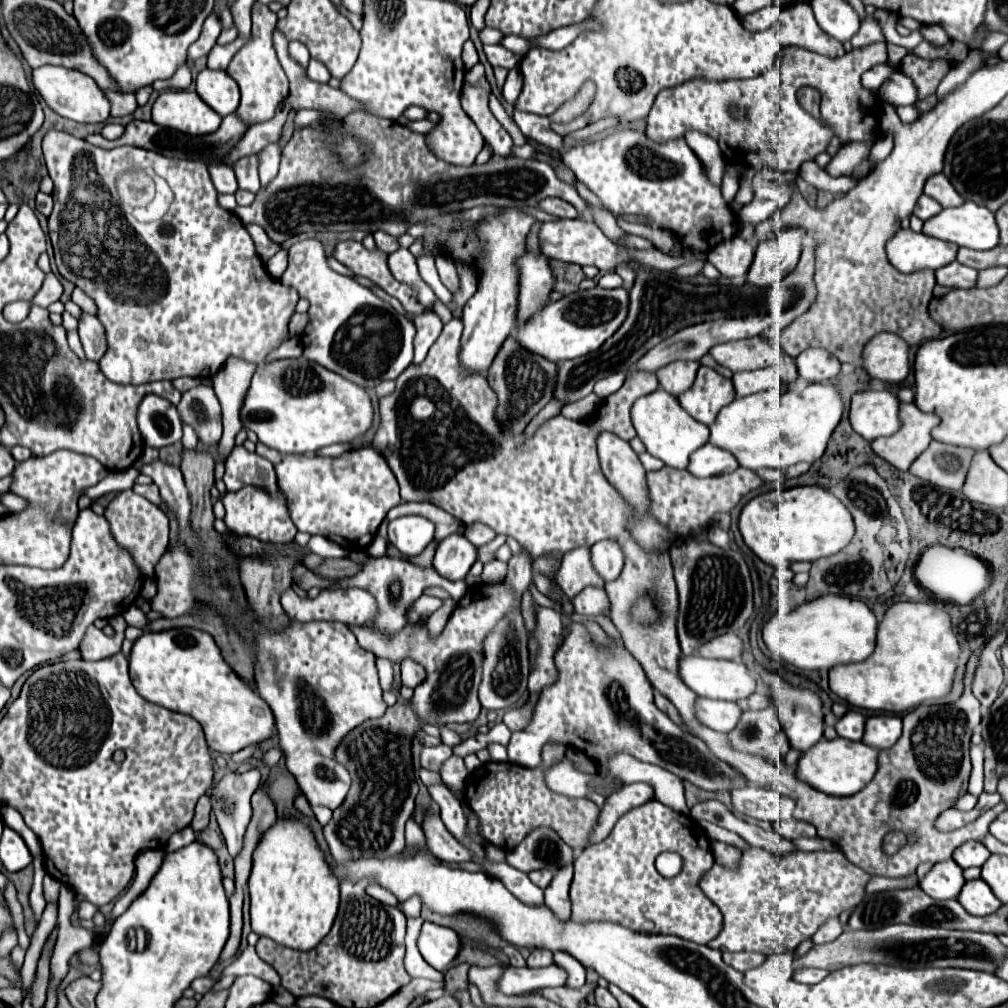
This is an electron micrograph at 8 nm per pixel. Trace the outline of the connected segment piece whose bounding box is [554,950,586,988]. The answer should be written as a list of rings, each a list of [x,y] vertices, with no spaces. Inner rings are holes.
[[[558,950],[558,952],[554,952],[554,962],[556,962],[558,966],[566,968],[566,972],[568,972],[568,976],[570,976],[568,986],[572,986],[572,988],[574,988],[574,986],[584,986],[584,982],[586,982],[586,972],[584,972],[584,966],[582,966],[574,956],[570,956],[570,954]]]

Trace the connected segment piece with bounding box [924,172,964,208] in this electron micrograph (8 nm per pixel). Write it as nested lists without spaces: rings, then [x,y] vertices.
[[[938,172],[926,180],[924,194],[934,198],[942,208],[960,206],[964,202],[962,196],[958,196],[958,192],[954,192],[954,186],[950,184],[950,180],[942,172]]]

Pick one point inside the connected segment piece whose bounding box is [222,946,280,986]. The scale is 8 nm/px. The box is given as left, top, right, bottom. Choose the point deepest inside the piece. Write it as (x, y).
(247, 962)

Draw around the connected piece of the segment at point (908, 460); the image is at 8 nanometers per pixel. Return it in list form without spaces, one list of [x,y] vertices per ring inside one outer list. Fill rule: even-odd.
[[[900,404],[900,422],[902,428],[896,434],[876,438],[870,446],[896,470],[908,470],[918,454],[928,448],[932,440],[930,430],[940,424],[940,418],[920,412],[914,404]]]

